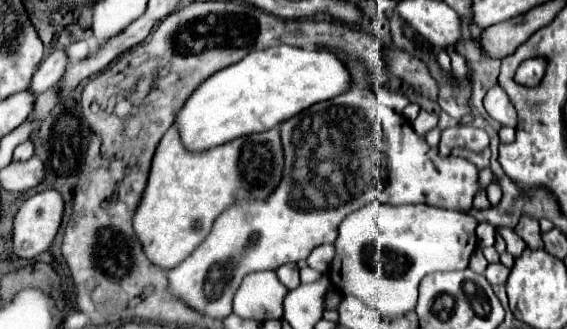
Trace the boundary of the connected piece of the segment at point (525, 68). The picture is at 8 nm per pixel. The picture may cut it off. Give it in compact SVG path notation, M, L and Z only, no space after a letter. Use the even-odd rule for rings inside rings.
M532 58L532 60L520 64L520 68L516 72L516 82L524 82L526 86L534 86L536 82L540 82L542 74L544 74L544 60Z

